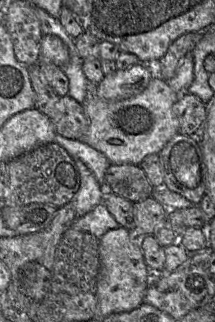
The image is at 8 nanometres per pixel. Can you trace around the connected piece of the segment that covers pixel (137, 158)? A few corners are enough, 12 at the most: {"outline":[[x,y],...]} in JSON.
{"outline":[[161,77],[119,101],[88,82],[80,141],[139,165],[179,132]]}

